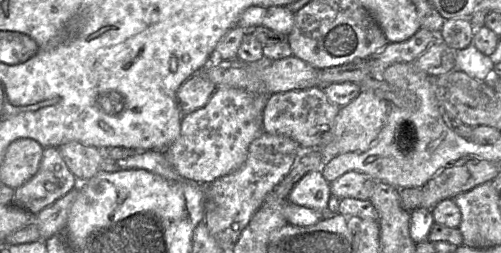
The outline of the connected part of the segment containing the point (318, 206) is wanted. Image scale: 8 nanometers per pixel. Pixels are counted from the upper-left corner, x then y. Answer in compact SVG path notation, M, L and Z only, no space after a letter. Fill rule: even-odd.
M316 170L300 178L289 194L288 201L315 210L323 218L335 215L328 211L330 196L329 182L323 177L321 170Z

